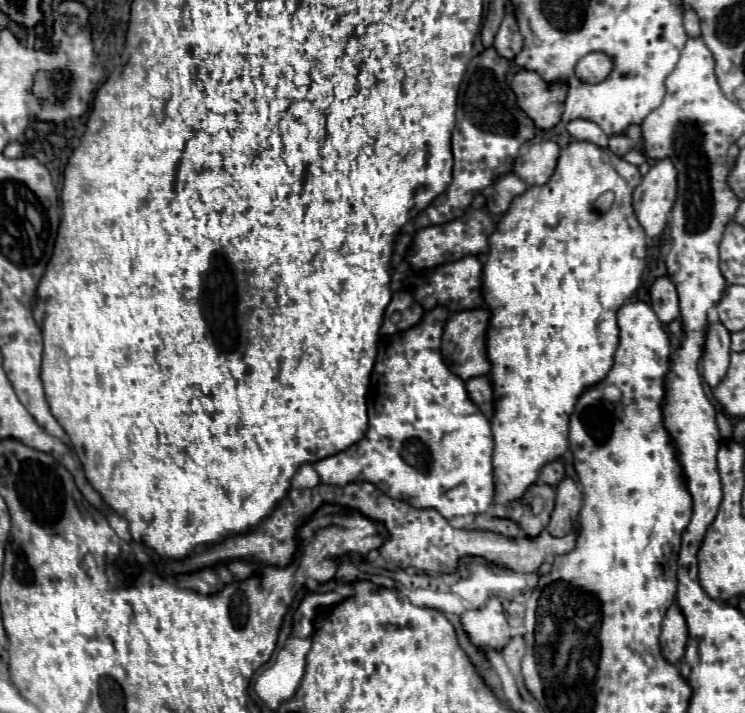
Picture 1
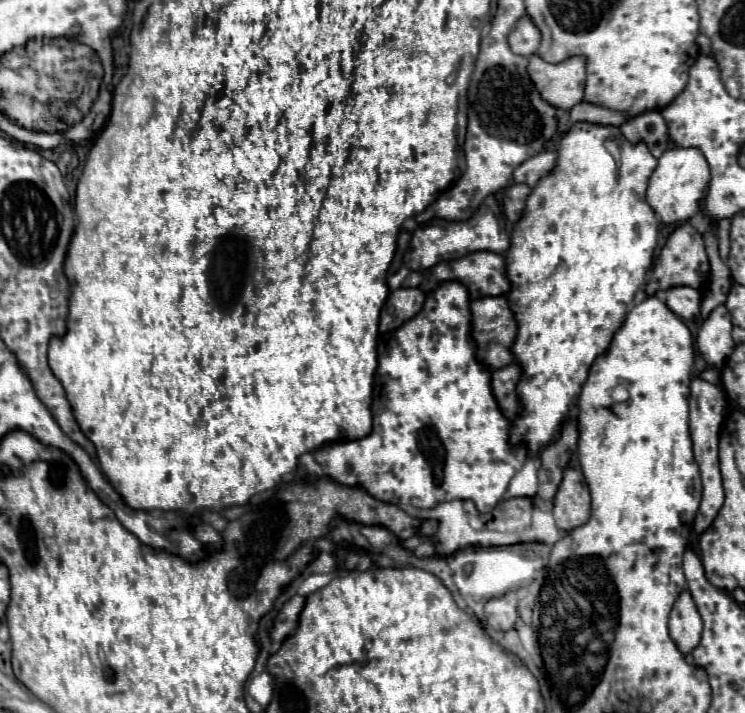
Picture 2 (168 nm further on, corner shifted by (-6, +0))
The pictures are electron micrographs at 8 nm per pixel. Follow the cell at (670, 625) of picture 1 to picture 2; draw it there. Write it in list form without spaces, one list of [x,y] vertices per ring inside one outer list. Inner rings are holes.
[[[683,590],[677,602],[673,604],[673,610],[669,614],[668,628],[670,637],[683,654],[689,654],[699,644],[703,622],[689,590]]]

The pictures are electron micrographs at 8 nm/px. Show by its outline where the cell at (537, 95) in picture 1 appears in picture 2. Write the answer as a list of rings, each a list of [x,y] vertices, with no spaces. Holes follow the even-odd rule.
[[[533,54],[527,66],[531,80],[541,96],[559,110],[571,110],[583,100],[585,90],[585,58],[573,56],[559,64],[545,62],[539,54]]]

